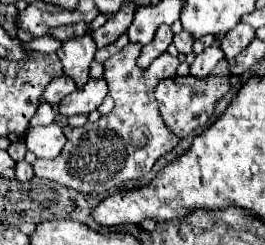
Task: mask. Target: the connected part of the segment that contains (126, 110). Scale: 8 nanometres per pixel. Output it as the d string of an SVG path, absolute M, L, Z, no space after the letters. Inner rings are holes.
M128 44L118 54L104 62L104 78L108 78L110 96L114 98L114 108L110 114L100 116L96 122L86 122L80 128L64 126L68 138L66 148L54 160L36 160L34 174L40 178L54 180L68 188L74 188L82 194L102 194L120 188L128 180L142 178L154 166L154 162L168 154L180 138L164 126L164 120L158 112L158 102L154 98L156 82L166 80L176 74L178 58L164 52L148 68L140 70L136 64L140 56L140 44ZM72 150L74 150L74 172L72 172Z

